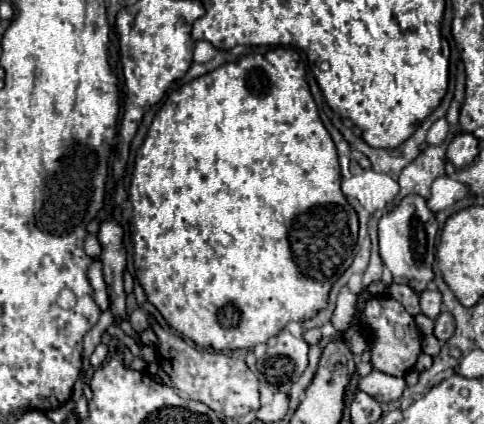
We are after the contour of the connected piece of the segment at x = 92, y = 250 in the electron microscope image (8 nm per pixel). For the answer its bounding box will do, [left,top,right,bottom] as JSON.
[84,234,102,258]

